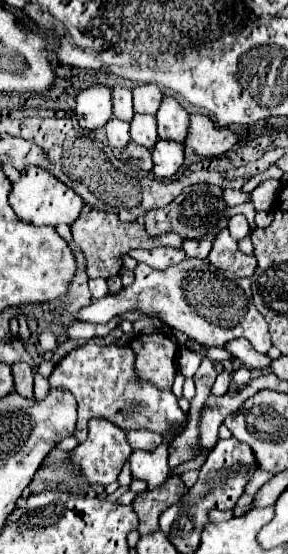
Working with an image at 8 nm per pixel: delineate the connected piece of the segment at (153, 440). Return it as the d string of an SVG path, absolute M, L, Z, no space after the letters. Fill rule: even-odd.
M136 430L136 432L128 432L126 434L128 444L132 448L140 448L140 450L154 450L158 444L163 442L163 437L155 432L144 432L144 430Z

